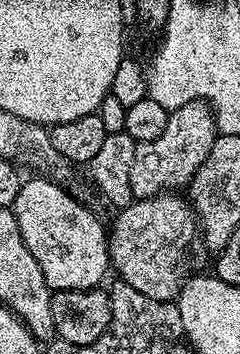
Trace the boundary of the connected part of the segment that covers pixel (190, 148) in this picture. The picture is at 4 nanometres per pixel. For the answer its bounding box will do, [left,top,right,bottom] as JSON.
[131,100,219,197]

